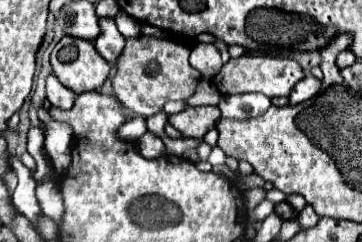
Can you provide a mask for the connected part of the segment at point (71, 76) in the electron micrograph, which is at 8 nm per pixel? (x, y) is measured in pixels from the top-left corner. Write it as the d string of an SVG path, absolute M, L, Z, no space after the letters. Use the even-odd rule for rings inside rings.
M68 35L56 43L50 59L58 81L74 93L100 89L112 71L92 41Z

